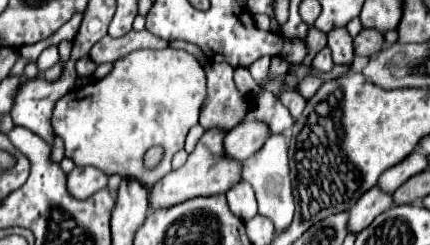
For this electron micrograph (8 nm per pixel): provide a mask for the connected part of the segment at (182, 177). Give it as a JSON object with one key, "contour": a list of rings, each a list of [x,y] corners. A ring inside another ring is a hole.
{"contour":[[[205,131],[203,137],[199,139],[195,151],[189,155],[187,163],[179,167],[177,171],[167,173],[161,181],[155,183],[151,191],[151,207],[171,207],[177,203],[183,203],[185,199],[201,197],[201,195],[215,195],[215,193],[227,193],[231,187],[235,187],[241,181],[239,171],[243,169],[243,161],[231,159],[223,151],[223,139],[227,131]]]}

